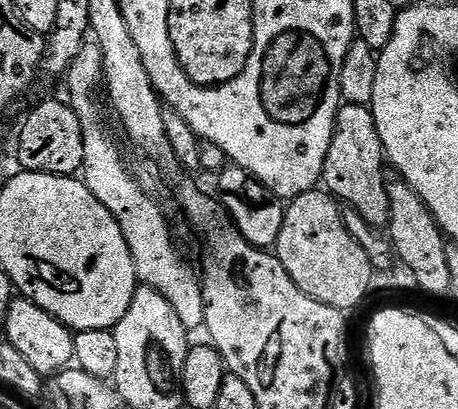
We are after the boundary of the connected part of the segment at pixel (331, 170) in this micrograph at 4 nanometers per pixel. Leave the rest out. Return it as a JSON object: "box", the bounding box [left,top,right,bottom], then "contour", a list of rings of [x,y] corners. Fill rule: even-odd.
{"box":[322,105,389,228],"contour":[[[340,105],[339,113],[335,116],[333,140],[325,156],[322,185],[344,207],[361,212],[362,218],[369,225],[383,228],[389,220],[389,196],[383,183],[384,169],[385,155],[381,136],[377,136],[377,124],[370,109],[365,106]]]}

